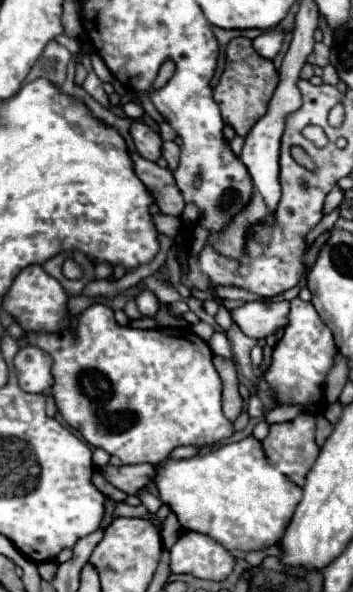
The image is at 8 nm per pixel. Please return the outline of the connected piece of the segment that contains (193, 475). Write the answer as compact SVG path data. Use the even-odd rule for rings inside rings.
M248 435L238 443L222 445L208 455L182 461L162 461L156 485L160 499L170 505L188 531L210 535L228 551L258 551L280 543L300 501L302 487L280 473L266 457L262 443Z

